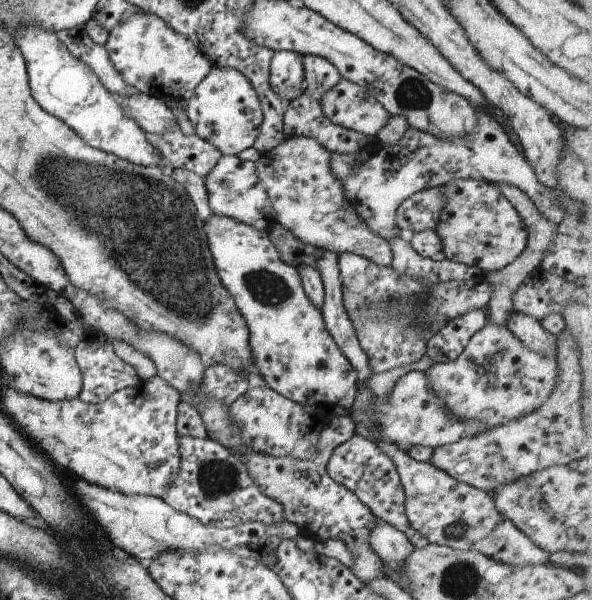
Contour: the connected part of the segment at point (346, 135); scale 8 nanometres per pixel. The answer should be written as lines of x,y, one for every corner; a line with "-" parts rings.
305,55
302,57
302,65
305,71
304,81
306,83
302,95
285,106
284,111
284,135
286,138
302,136
315,139
323,148
331,154
359,154
367,143
367,136
354,130
332,123
322,111
321,101
325,93
328,93
337,83
340,83
341,75
337,69
329,64
323,57

